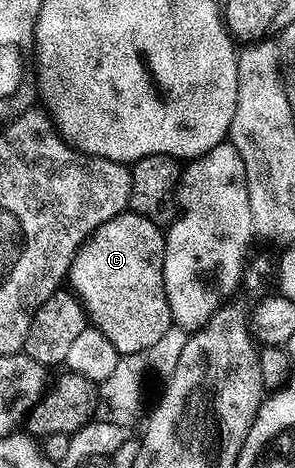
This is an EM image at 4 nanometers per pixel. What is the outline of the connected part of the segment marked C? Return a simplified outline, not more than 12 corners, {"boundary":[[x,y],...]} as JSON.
{"boundary":[[124,212],[71,261],[70,289],[120,356],[173,324],[164,231]]}

